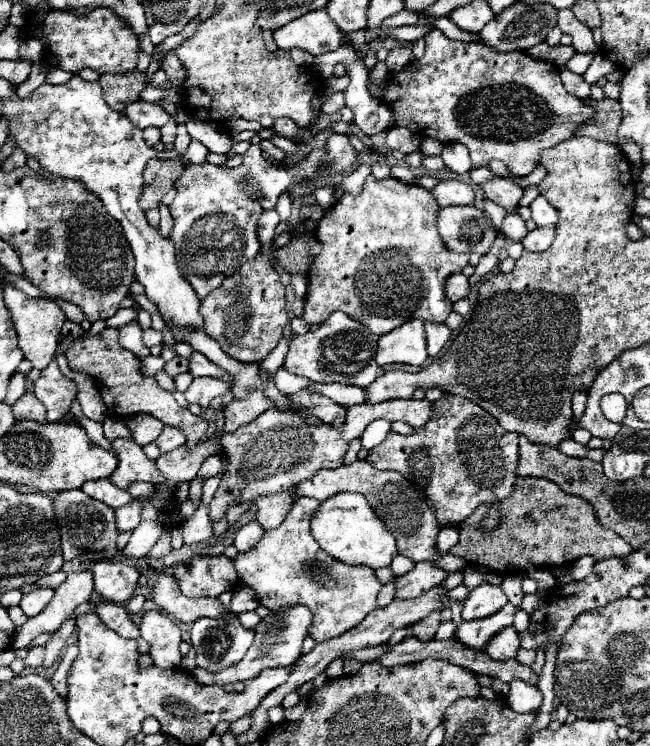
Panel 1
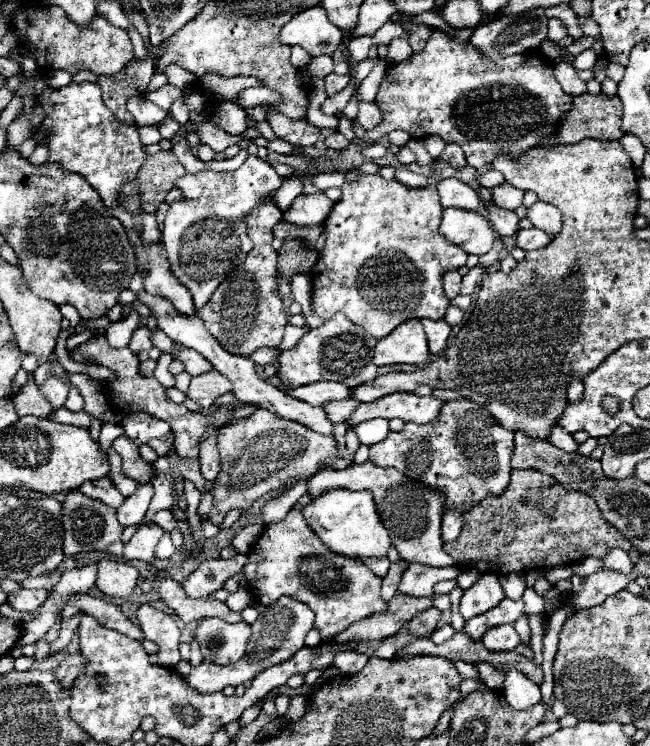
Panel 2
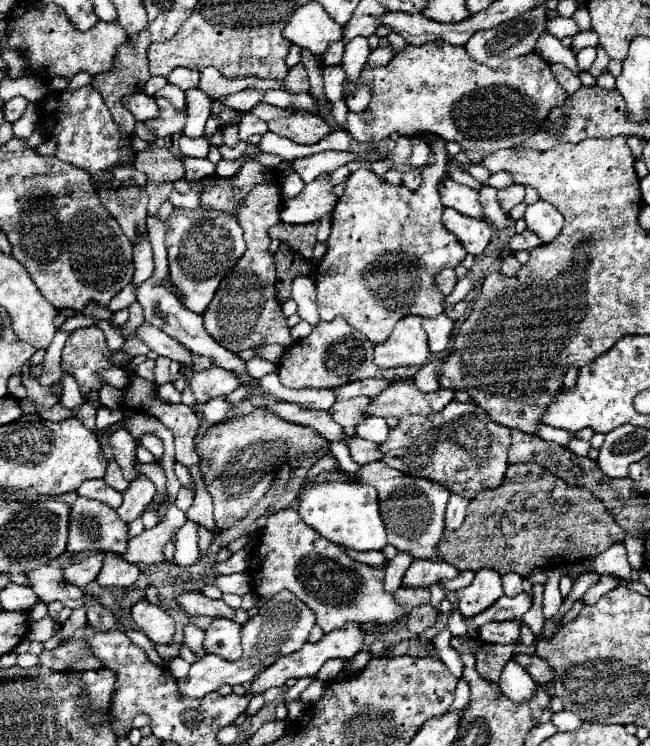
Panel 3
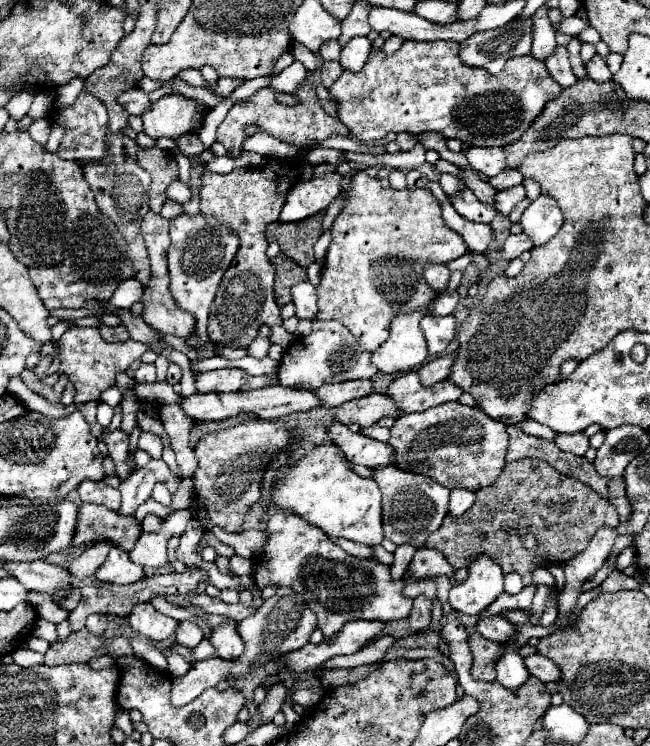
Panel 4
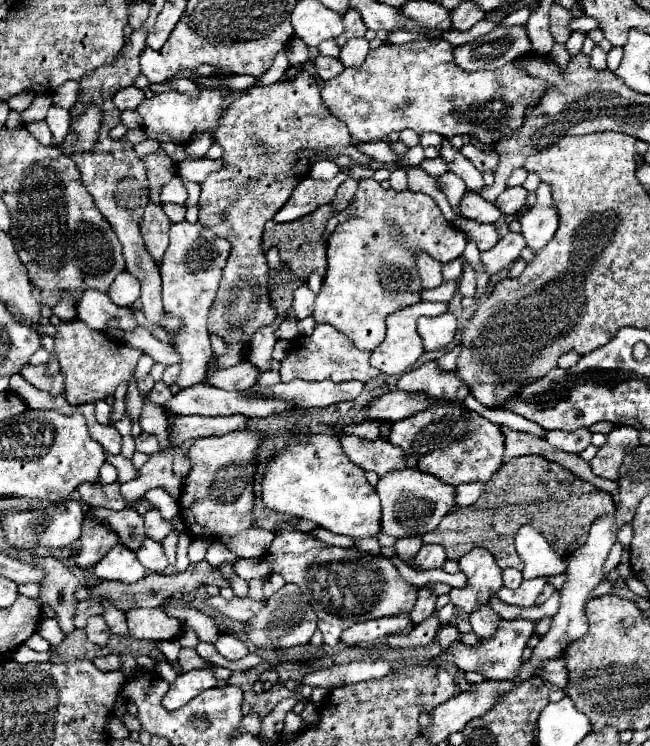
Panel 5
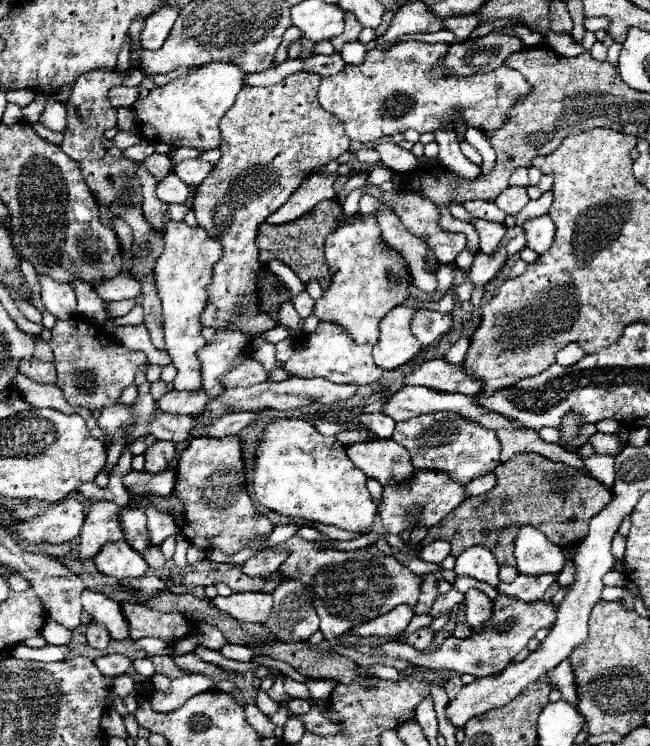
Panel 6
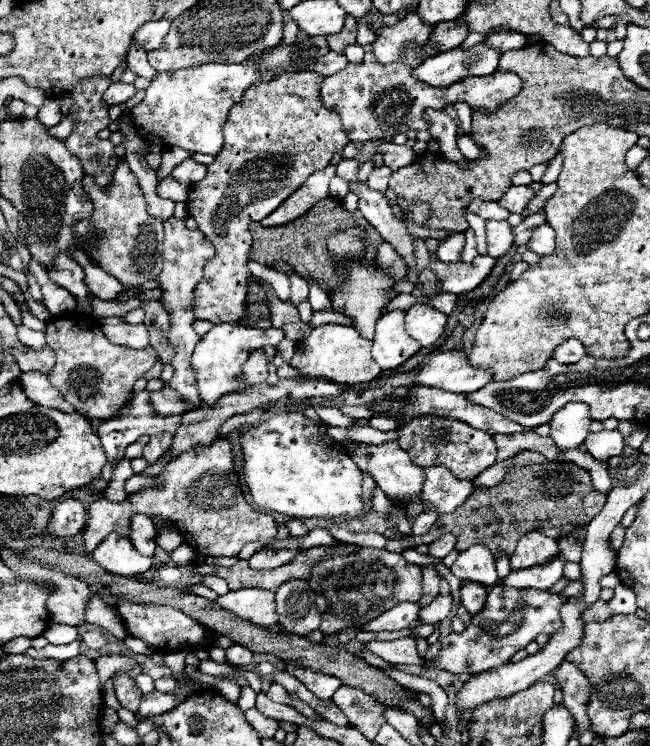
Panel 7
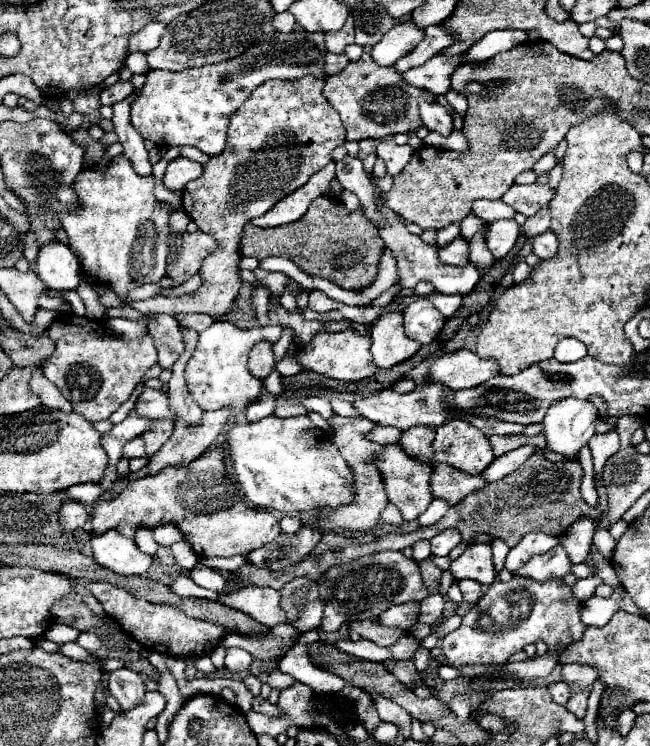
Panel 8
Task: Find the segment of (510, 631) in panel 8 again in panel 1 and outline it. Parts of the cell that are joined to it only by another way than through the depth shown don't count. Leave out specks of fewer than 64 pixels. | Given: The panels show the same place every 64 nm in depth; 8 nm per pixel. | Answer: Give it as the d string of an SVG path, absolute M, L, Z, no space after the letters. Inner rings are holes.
M514 680L510 684L510 694L506 698L506 704L518 714L538 712L540 704L542 704L542 692L532 684L524 684L522 680Z

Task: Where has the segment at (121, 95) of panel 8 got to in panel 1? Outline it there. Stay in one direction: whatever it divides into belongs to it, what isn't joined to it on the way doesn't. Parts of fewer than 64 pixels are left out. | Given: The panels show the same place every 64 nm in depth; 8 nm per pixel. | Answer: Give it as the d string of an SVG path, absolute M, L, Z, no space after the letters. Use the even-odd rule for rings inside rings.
M132 102L132 104L128 104L126 106L126 110L124 110L124 114L130 118L130 122L136 126L136 128L140 128L140 130L144 130L144 128L162 128L172 116L170 114L166 114L164 112L164 108L162 106L158 106L158 104L150 104L150 102Z

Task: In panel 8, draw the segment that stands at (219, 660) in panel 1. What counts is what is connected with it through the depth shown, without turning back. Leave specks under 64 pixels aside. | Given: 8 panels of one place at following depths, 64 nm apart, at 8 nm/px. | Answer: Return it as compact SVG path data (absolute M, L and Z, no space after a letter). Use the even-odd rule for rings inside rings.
M228 648L226 650L226 668L232 672L248 670L252 664L252 656L242 648Z

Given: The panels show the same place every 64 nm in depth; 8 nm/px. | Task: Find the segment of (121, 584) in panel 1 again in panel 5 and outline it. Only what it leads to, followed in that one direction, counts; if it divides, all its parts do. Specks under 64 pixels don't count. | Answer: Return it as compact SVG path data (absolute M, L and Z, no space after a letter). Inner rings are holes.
M116 544L100 564L96 564L94 574L100 580L124 582L132 584L146 574L146 568L136 560L136 554L122 544Z

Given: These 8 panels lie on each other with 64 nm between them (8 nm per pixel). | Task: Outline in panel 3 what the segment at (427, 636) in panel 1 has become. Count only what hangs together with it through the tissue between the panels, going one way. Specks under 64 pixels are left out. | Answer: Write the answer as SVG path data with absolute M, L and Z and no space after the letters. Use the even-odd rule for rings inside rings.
M426 604L426 606L414 608L414 610L410 612L406 626L408 626L408 630L410 630L412 634L420 636L422 632L426 632L428 628L432 628L432 626L434 626L436 618L438 618L438 610L436 610L434 606Z

